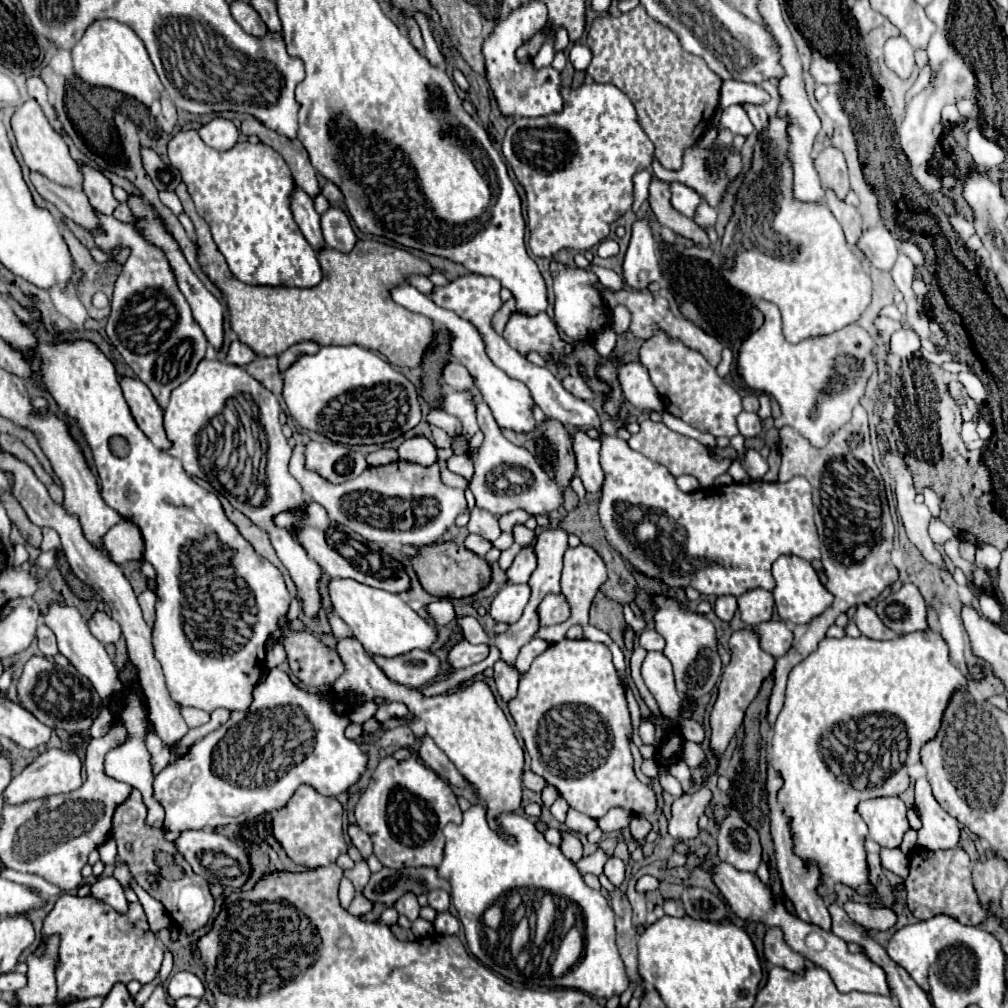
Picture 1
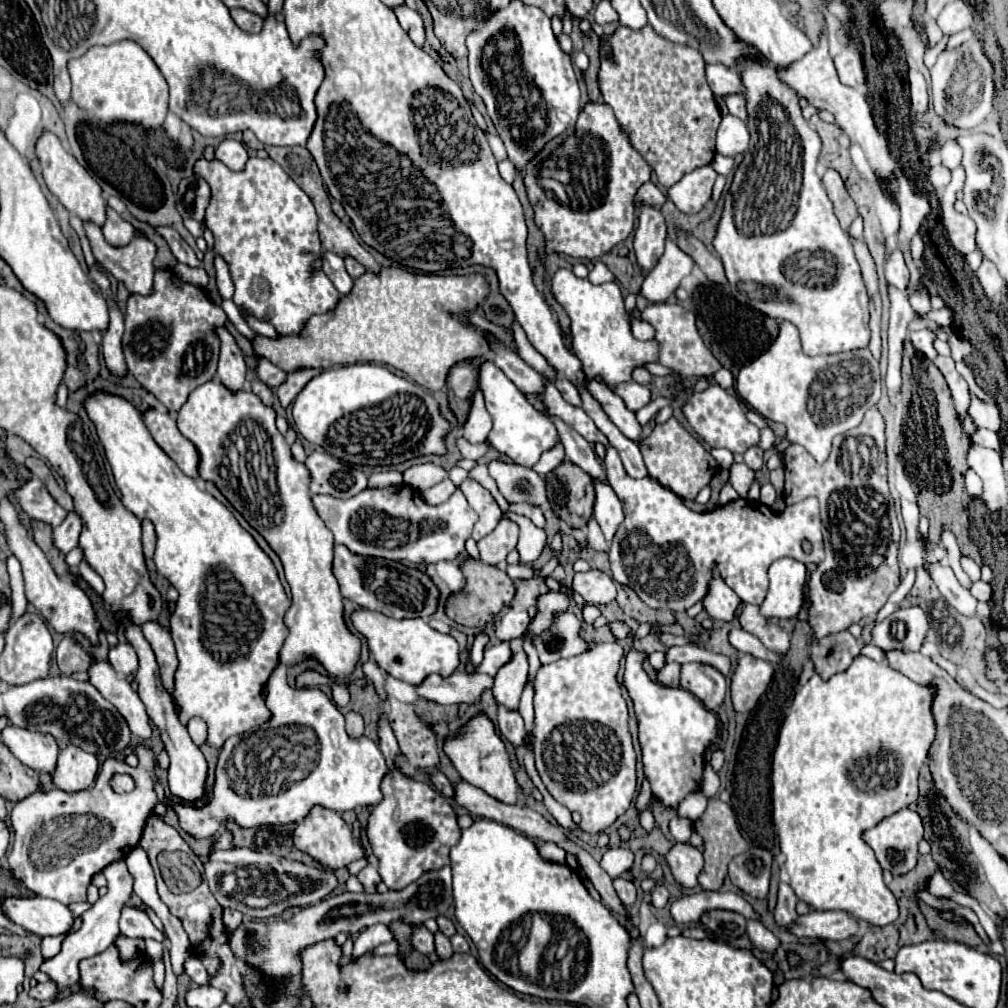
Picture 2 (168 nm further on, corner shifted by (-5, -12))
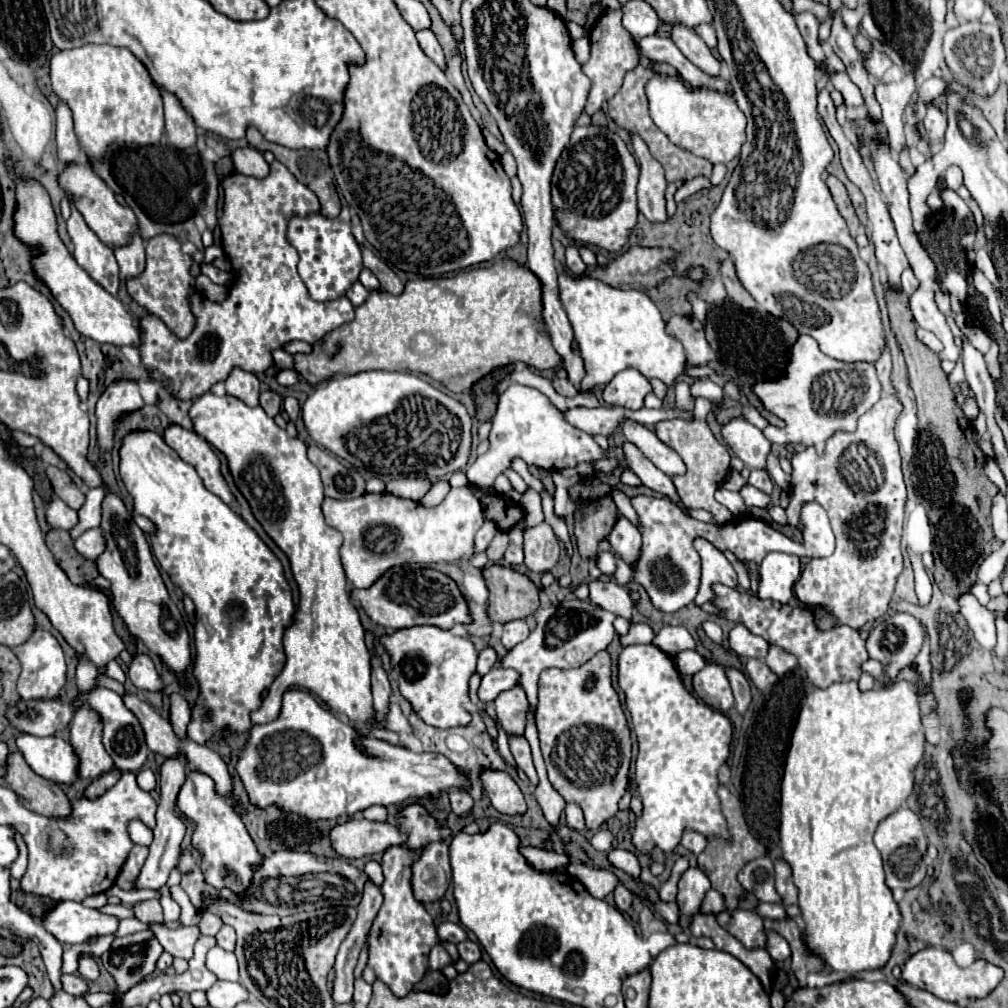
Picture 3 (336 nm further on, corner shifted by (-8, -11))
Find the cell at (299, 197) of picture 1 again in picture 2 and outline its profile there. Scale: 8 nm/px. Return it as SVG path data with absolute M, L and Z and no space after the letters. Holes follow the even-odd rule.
M323 252L323 256L325 256L323 272L329 276L329 280L339 290L339 294L347 294L351 290L351 286L353 286L353 278L347 274L343 258L337 256L335 252Z

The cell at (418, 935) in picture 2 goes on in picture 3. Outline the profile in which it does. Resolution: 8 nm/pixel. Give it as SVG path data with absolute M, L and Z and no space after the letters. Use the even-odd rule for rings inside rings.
M438 943L432 951L430 951L430 969L438 971L438 969L444 969L446 965L452 963L452 957L446 953L446 949Z

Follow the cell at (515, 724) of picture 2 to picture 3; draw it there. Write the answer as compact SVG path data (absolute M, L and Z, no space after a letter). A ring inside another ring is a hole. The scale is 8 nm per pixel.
M510 737L510 751L518 763L518 767L526 773L528 781L532 787L538 785L538 775L536 775L536 769L534 769L534 763L532 763L532 753L530 753L530 745L526 741L526 737Z

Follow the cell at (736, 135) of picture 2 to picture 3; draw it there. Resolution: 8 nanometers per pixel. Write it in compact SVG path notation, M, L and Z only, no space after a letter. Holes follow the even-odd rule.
M656 73L646 83L646 97L650 105L650 117L674 145L698 157L704 157L714 165L730 163L734 157L740 155L740 147L746 141L746 117L736 107L732 91L716 91L706 87L698 87L696 91L692 91L692 87L680 73Z

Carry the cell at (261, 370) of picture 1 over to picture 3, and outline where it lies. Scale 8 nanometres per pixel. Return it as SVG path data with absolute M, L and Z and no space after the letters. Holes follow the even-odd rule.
M264 391L260 395L260 407L270 415L270 417L276 417L280 413L280 405L282 405L282 397L274 391Z

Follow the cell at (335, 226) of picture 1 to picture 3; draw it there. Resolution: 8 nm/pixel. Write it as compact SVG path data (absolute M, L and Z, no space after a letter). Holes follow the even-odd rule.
M364 269L364 271L360 273L360 283L362 283L368 291L380 291L380 289L382 289L380 283L378 283L378 279L374 277L374 273L368 271L368 269Z

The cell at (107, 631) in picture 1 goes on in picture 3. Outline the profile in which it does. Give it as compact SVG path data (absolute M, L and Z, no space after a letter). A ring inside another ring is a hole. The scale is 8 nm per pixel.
M136 655L128 669L128 679L142 691L162 691L166 683L162 681L154 661L148 655Z

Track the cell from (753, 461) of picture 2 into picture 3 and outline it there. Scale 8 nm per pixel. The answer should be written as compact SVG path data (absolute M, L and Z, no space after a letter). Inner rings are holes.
M752 471L750 477L748 477L748 483L756 489L760 489L762 493L766 495L772 495L772 489L774 489L774 483L770 481L770 475L766 471Z

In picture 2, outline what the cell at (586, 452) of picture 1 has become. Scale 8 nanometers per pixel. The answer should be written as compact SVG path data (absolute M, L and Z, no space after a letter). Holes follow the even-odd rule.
M595 480L595 506L593 506L593 516L597 518L607 542L611 542L615 528L623 520L623 506L613 488L601 480Z

